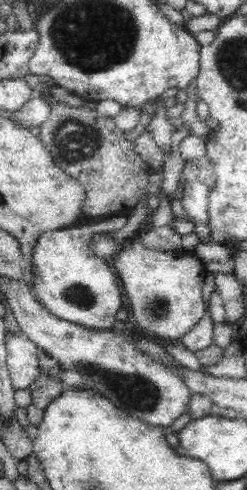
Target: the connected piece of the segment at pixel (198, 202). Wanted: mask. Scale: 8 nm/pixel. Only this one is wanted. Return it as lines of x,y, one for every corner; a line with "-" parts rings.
185,162
180,173
180,183
184,185
182,202
186,216
195,223
209,222
208,196
211,188
199,178
200,170
193,162

